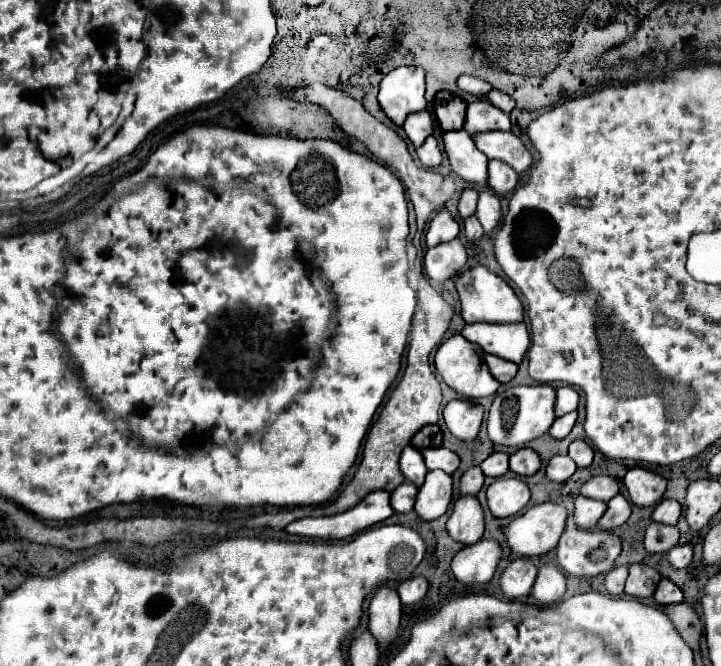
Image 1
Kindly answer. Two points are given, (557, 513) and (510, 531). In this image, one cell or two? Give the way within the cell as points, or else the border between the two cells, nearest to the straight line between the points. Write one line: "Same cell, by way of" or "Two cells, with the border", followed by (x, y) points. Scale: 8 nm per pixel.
Same cell, by way of (529, 526)

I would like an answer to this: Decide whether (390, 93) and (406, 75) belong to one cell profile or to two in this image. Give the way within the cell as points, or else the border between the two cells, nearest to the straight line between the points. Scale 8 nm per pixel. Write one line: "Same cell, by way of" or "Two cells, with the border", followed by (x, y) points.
Same cell, by way of (396, 83)

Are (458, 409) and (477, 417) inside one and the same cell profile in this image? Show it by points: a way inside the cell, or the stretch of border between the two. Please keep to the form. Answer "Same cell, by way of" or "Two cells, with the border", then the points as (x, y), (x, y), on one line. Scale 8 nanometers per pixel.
Same cell, by way of (461, 424)

